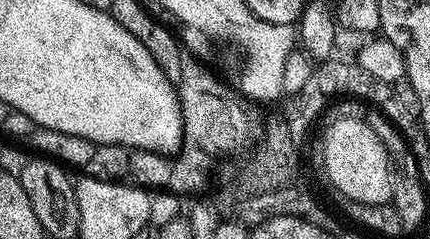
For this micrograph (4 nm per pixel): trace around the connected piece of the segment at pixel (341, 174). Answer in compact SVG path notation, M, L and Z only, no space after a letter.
M336 118L329 124L322 138L322 166L327 180L339 190L339 195L368 205L393 203L392 163L380 136L376 136L363 118Z

